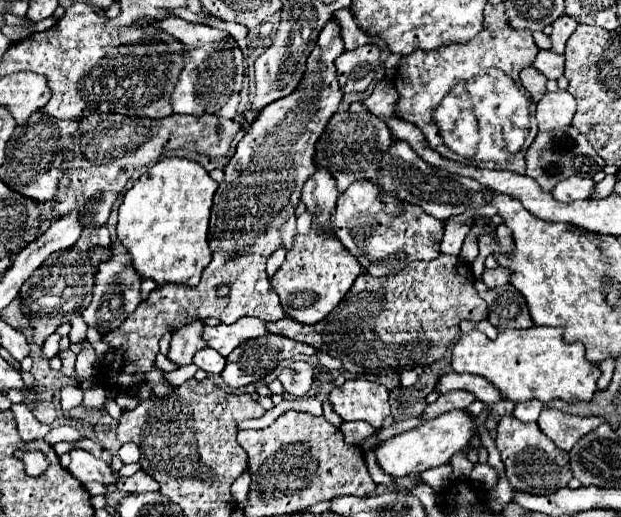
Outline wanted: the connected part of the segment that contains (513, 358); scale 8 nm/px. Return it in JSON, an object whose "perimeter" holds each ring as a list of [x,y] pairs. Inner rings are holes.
{"perimeter":[[[531,326],[525,330],[505,328],[499,330],[495,340],[485,338],[485,334],[477,330],[463,334],[453,346],[451,366],[459,374],[469,372],[487,378],[501,390],[503,400],[511,400],[515,404],[531,398],[537,398],[543,404],[555,398],[567,402],[591,400],[597,390],[595,384],[601,376],[599,366],[593,362],[589,364],[585,358],[585,348],[581,342],[565,344],[561,338],[561,328],[547,326]]]}

